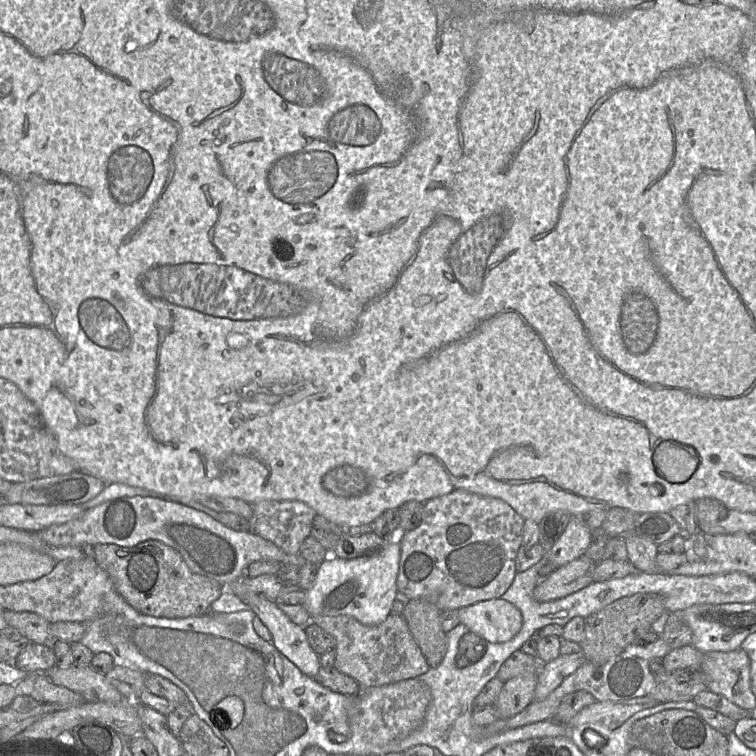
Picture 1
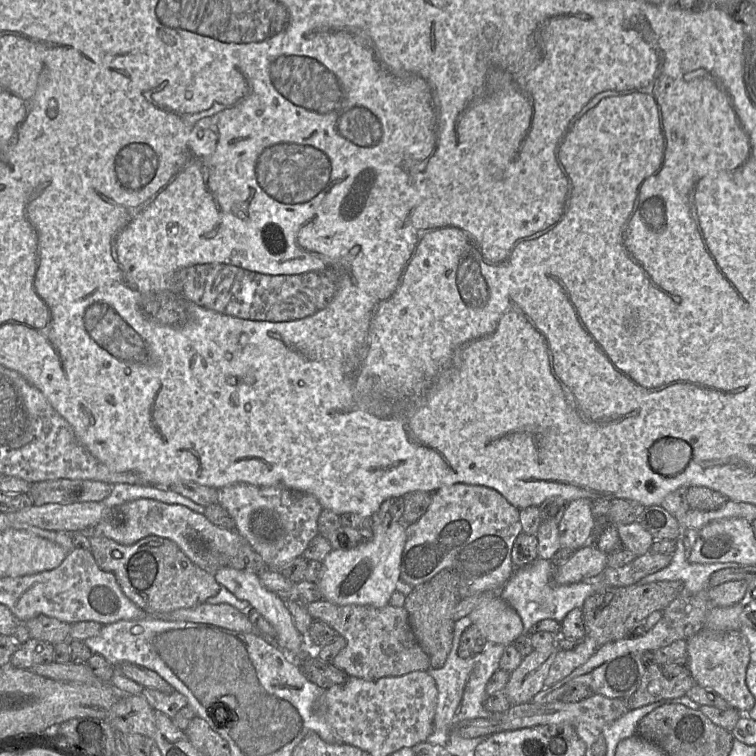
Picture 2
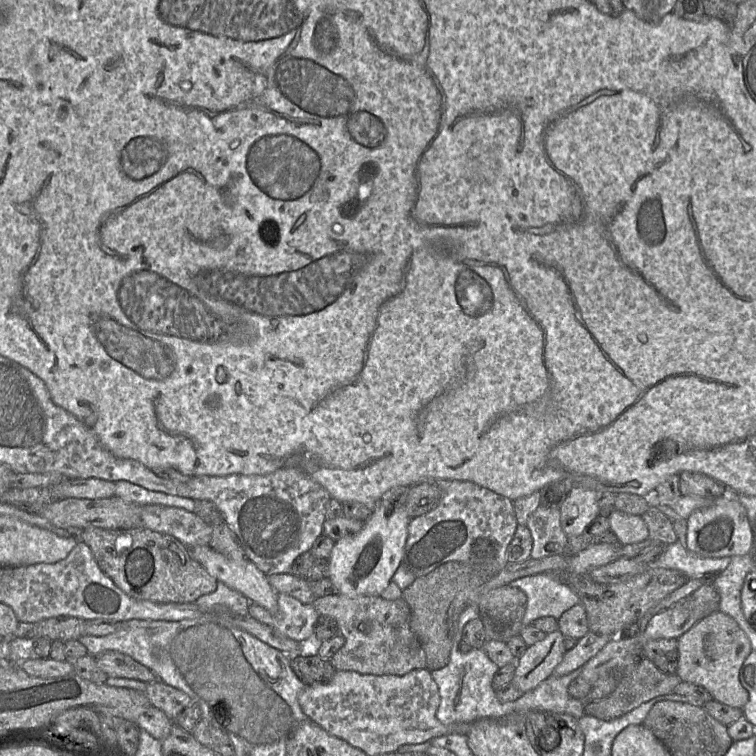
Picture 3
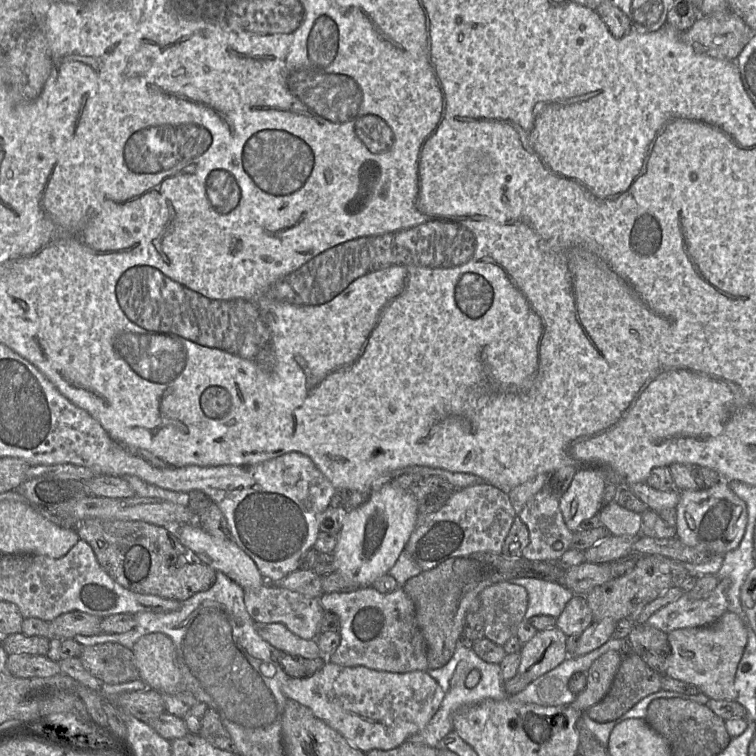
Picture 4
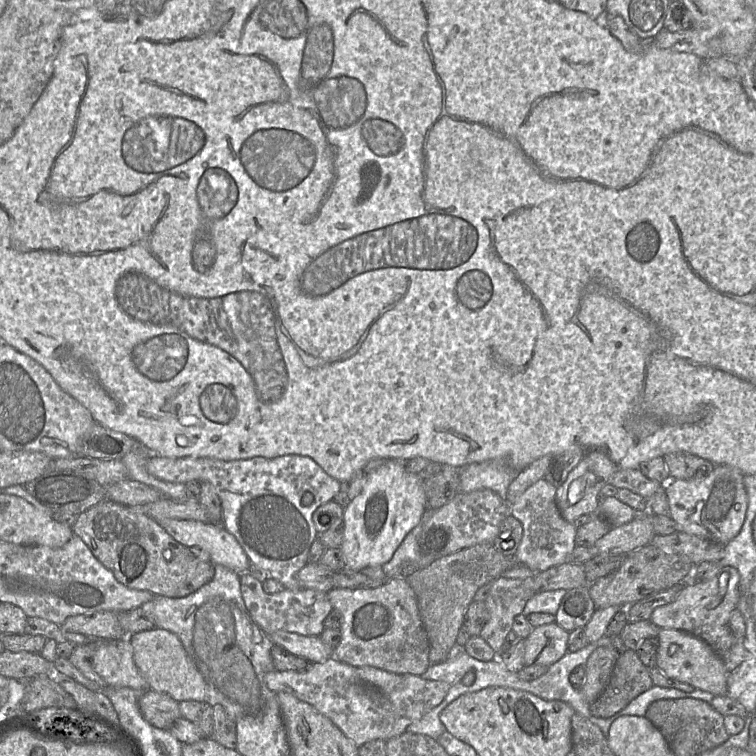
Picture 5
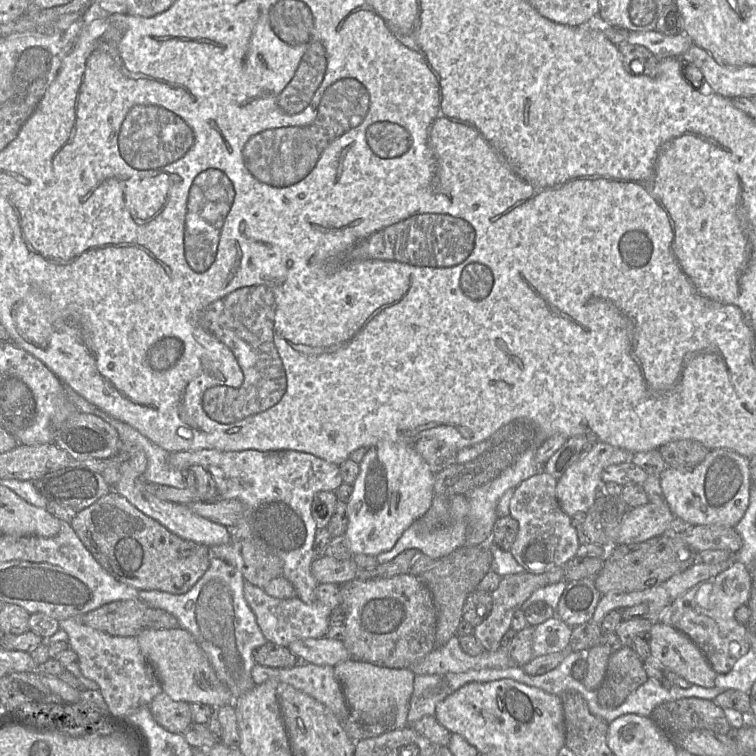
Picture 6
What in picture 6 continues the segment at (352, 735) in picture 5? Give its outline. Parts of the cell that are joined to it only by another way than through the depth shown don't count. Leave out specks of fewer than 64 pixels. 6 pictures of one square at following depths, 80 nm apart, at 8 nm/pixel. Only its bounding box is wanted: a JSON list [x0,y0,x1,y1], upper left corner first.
[252,660,350,721]

